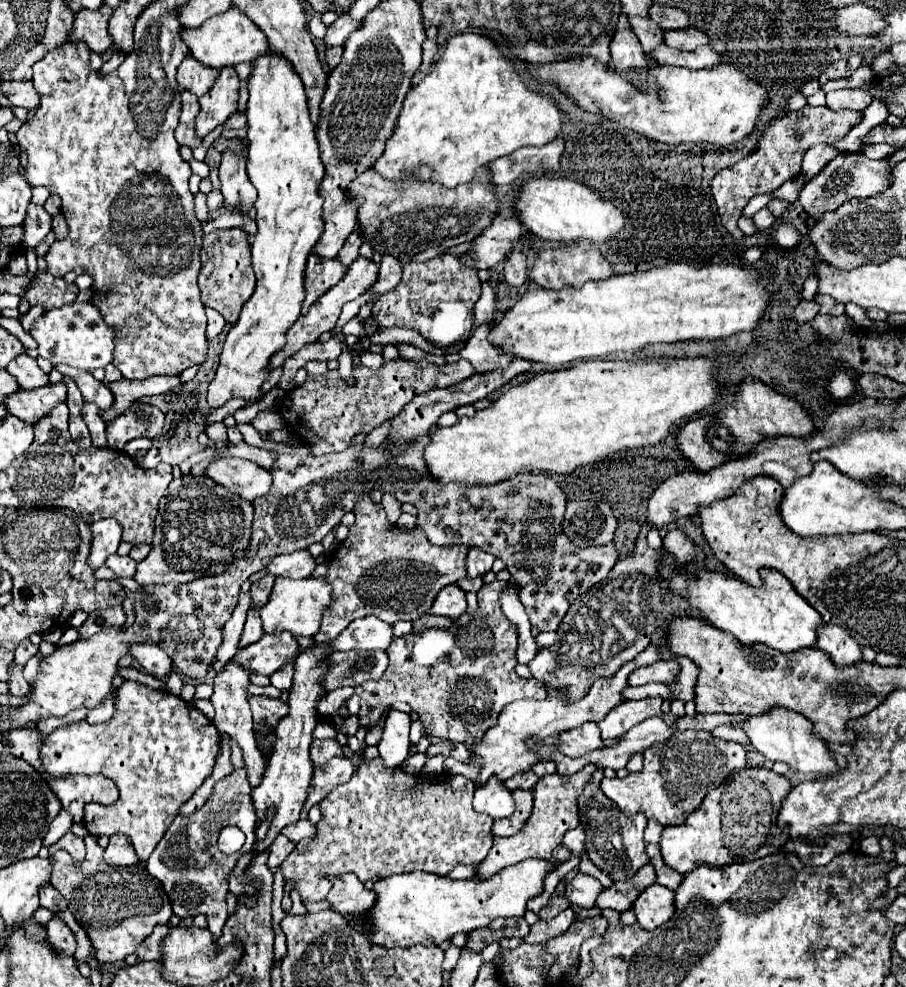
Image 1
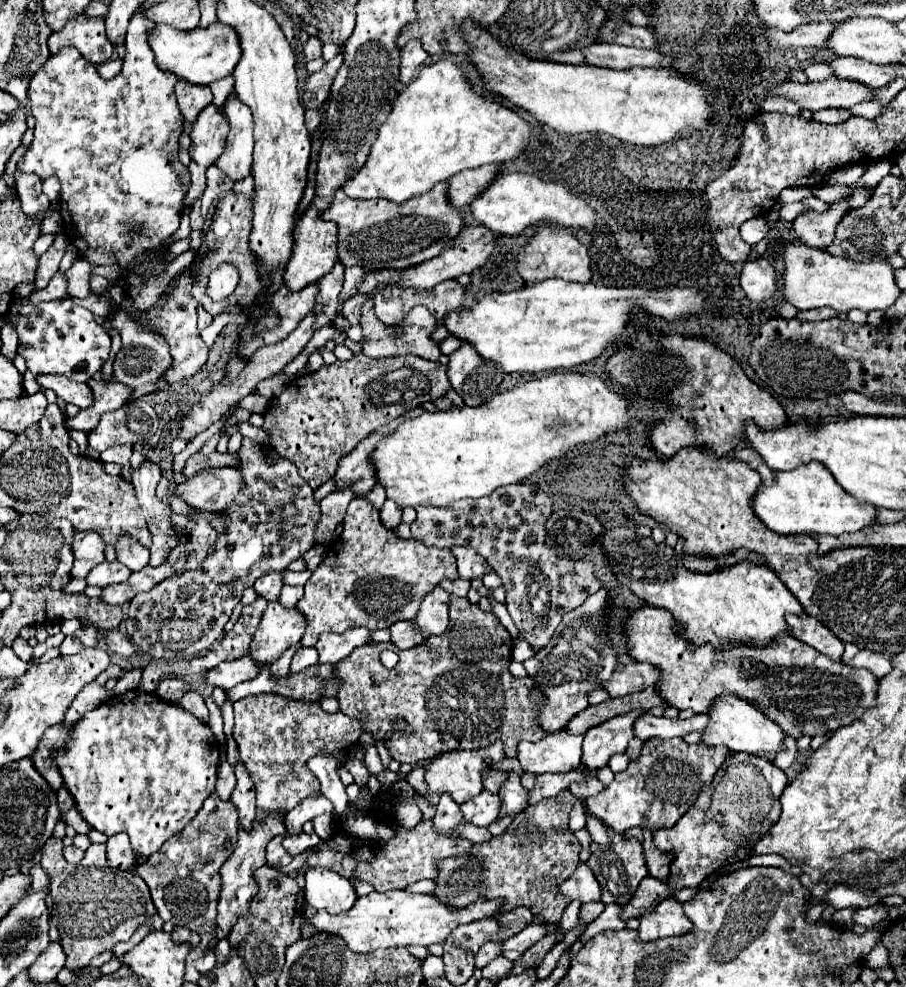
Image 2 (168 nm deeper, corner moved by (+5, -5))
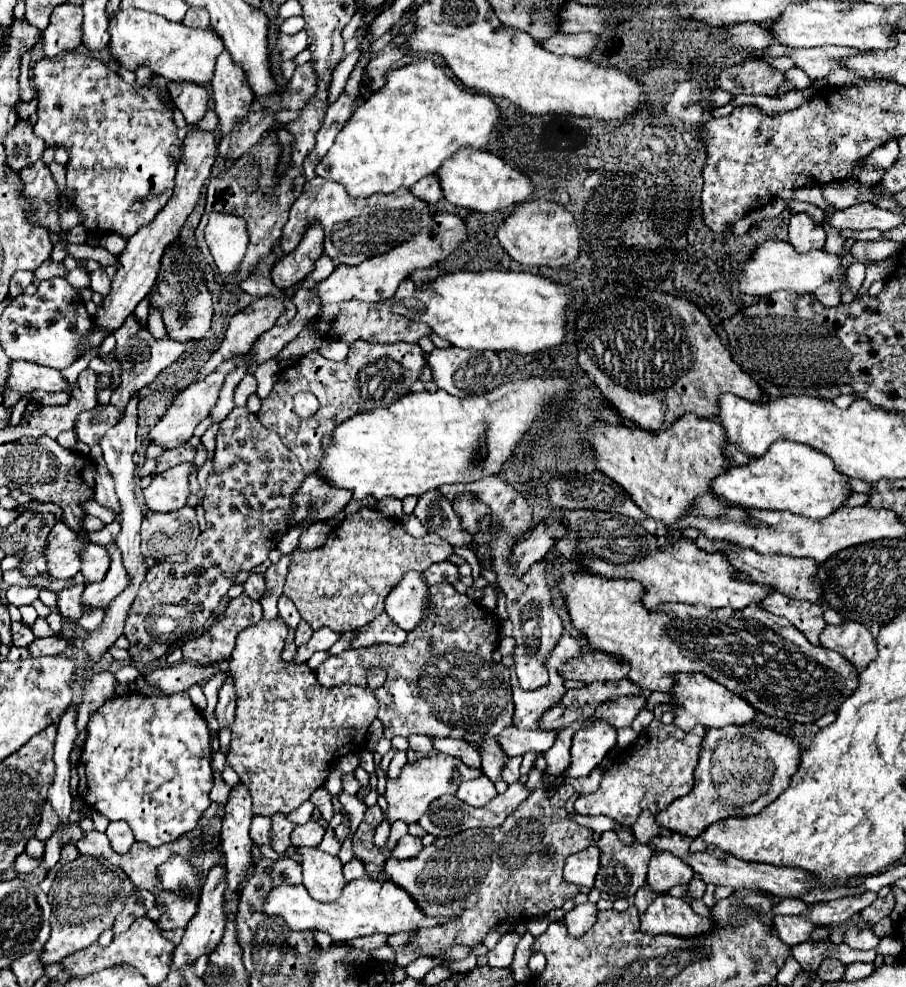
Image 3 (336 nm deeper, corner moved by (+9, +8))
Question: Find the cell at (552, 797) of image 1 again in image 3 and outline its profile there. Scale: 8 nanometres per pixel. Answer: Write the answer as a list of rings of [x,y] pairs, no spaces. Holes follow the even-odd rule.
[[[570,783],[562,785],[552,797],[546,789],[536,789],[514,813],[510,813],[504,825],[494,829],[468,829],[450,837],[436,837],[432,845],[424,847],[416,857],[396,859],[388,857],[386,873],[394,885],[404,889],[420,907],[426,917],[446,917],[444,925],[432,929],[420,929],[410,943],[418,947],[418,955],[438,959],[450,945],[464,945],[474,949],[486,937],[486,933],[504,921],[524,921],[546,915],[548,911],[562,907],[566,899],[580,893],[578,885],[562,879],[562,867],[566,857],[584,851],[592,845],[592,829],[582,829],[568,819],[566,801],[574,793]]]

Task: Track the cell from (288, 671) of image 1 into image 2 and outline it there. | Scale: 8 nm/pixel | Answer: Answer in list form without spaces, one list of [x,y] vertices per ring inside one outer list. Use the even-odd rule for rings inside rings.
[[[300,648],[294,658],[292,658],[292,664],[290,664],[290,674],[298,674],[302,672],[304,668],[312,666],[312,664],[318,664],[318,652],[316,648]]]

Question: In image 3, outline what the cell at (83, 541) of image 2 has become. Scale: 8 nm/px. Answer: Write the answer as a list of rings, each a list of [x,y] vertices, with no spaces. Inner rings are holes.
[[[56,523],[48,535],[46,547],[46,575],[54,579],[70,579],[80,571],[80,545],[88,545],[86,537],[80,537],[64,523]]]

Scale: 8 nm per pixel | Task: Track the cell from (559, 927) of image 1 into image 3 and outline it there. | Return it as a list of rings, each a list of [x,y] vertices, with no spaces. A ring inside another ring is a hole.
[[[514,931],[506,933],[498,941],[498,945],[492,951],[488,951],[488,967],[508,967],[514,959],[514,949],[516,949],[518,941],[520,941],[520,937]]]

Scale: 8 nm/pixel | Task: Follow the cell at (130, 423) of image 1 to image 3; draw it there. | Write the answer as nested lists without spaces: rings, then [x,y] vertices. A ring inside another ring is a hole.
[[[96,405],[94,409],[80,413],[80,417],[76,419],[76,439],[92,447],[92,443],[98,443],[104,437],[104,433],[112,425],[116,425],[116,421],[120,421],[120,417],[122,413],[114,405]]]

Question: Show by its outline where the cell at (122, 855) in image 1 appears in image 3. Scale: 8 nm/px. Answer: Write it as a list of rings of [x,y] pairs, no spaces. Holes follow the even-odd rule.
[[[114,821],[114,823],[110,823],[108,829],[106,829],[106,835],[110,839],[112,849],[116,853],[120,853],[120,855],[128,853],[130,847],[132,847],[132,843],[136,841],[134,835],[132,835],[132,829],[128,827],[126,821]]]

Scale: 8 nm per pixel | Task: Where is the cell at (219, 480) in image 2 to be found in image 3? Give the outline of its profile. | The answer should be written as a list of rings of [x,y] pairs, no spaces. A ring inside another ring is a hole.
[[[194,463],[176,465],[152,479],[144,489],[144,505],[154,513],[168,513],[182,509],[190,495],[188,477],[196,471]]]

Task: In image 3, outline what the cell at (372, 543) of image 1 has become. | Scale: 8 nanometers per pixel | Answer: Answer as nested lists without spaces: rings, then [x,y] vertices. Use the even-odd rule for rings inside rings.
[[[362,507],[358,513],[348,515],[322,547],[312,551],[298,549],[292,555],[284,595],[294,601],[298,613],[314,631],[330,627],[336,633],[346,633],[366,625],[384,611],[384,597],[408,569],[426,571],[430,565],[446,561],[450,553],[452,547],[436,533],[416,539],[378,509]]]

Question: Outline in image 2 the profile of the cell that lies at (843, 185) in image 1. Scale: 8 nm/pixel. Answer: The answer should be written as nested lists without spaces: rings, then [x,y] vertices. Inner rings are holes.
[[[850,196],[830,202],[826,212],[810,210],[810,212],[800,214],[794,220],[794,230],[796,230],[796,236],[800,238],[800,242],[806,246],[816,246],[816,248],[824,250],[834,240],[834,232],[836,232],[838,222],[850,210],[848,198]]]

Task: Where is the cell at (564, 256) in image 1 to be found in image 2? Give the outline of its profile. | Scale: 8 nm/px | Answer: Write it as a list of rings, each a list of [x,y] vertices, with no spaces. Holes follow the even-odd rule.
[[[540,226],[536,236],[530,240],[530,244],[518,254],[518,272],[528,284],[538,284],[548,278],[562,278],[572,282],[590,282],[592,280],[592,264],[590,256],[584,244],[580,244],[570,230],[564,230],[560,226]]]

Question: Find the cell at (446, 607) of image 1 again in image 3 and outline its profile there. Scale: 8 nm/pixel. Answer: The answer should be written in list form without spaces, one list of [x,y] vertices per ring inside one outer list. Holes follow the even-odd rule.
[[[404,573],[400,583],[390,591],[384,601],[384,611],[392,623],[404,631],[412,631],[424,617],[424,605],[428,603],[428,585],[420,573]]]

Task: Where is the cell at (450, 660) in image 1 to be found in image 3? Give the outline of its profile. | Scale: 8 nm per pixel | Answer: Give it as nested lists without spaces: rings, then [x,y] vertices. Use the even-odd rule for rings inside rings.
[[[438,583],[428,589],[430,603],[426,617],[412,629],[402,645],[376,645],[370,649],[348,649],[340,655],[328,657],[318,665],[316,677],[320,685],[366,685],[368,667],[382,667],[388,673],[386,683],[374,691],[374,697],[380,703],[378,719],[384,723],[384,737],[392,739],[396,735],[408,737],[412,733],[424,733],[430,737],[454,737],[475,745],[482,758],[482,771],[492,781],[500,781],[502,767],[506,763],[496,737],[504,727],[512,725],[512,689],[510,689],[510,671],[502,663],[492,659],[492,653],[498,645],[498,621],[496,615],[472,601],[470,597],[458,593],[452,585]]]

